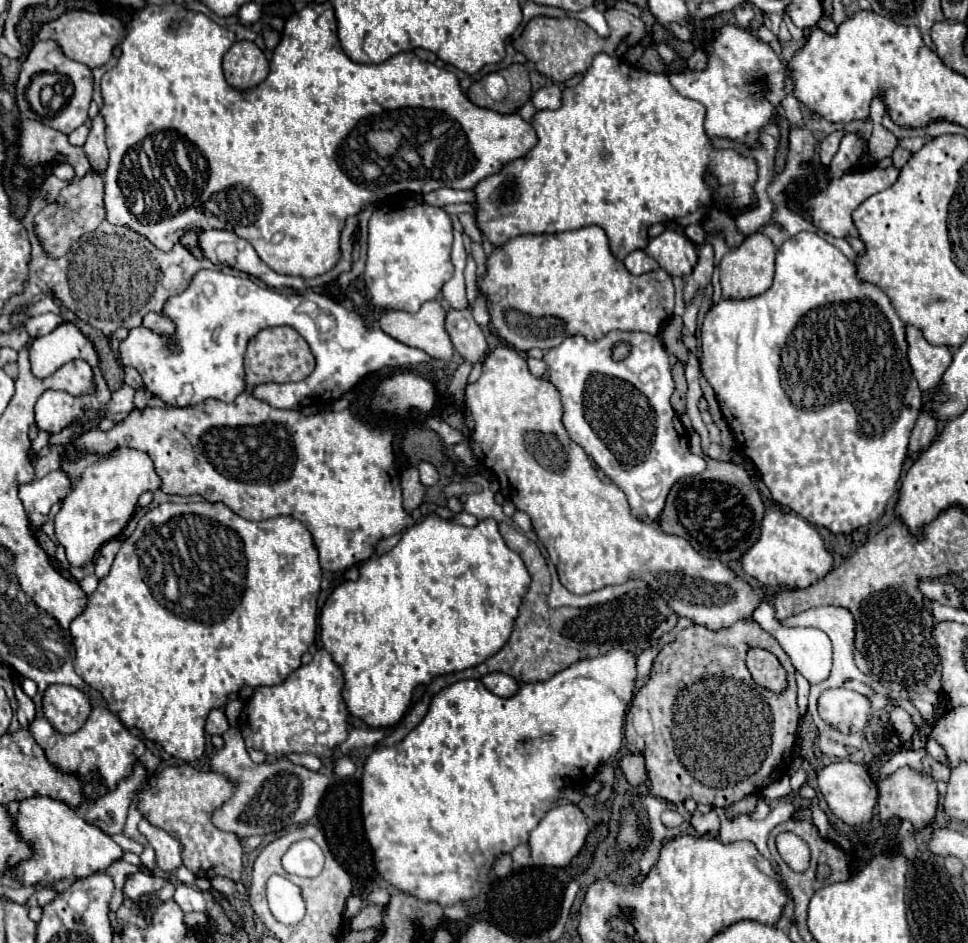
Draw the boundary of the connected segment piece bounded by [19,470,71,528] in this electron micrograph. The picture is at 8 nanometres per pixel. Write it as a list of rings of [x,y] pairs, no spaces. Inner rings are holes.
[[[61,470],[49,472],[43,478],[35,478],[29,484],[19,486],[19,500],[23,502],[23,508],[27,512],[29,522],[35,528],[41,528],[47,520],[47,514],[51,506],[65,498],[65,494],[71,490],[69,476]]]

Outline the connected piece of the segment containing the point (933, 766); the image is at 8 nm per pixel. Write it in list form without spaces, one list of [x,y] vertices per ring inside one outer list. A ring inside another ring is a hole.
[[[927,756],[925,760],[923,760],[923,766],[925,766],[925,770],[931,774],[931,778],[933,780],[943,780],[943,782],[947,782],[949,780],[949,774],[951,774],[951,770],[947,768],[947,766],[943,766],[943,764],[939,764],[939,762],[935,762],[931,756]]]

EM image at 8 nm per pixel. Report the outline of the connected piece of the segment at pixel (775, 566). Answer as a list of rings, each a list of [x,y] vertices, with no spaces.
[[[771,510],[763,516],[757,542],[741,554],[741,568],[763,586],[771,588],[805,588],[821,580],[833,568],[833,556],[827,552],[817,530],[795,512]]]

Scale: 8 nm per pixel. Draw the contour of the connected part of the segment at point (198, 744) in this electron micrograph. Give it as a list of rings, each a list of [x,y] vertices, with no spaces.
[[[165,502],[145,512],[139,520],[135,532],[121,544],[119,554],[111,566],[111,572],[99,580],[93,594],[87,596],[85,610],[71,622],[71,636],[75,644],[75,670],[91,686],[101,692],[109,710],[119,716],[127,728],[137,728],[145,738],[163,746],[163,750],[179,760],[191,762],[203,756],[205,750],[205,718],[213,708],[227,704],[227,696],[239,692],[243,686],[275,686],[281,684],[297,666],[301,666],[301,656],[309,650],[317,634],[319,609],[317,597],[321,584],[321,566],[317,550],[313,546],[309,530],[301,526],[291,516],[277,516],[261,522],[251,522],[237,516],[229,506],[217,502],[187,502],[175,504]]]

